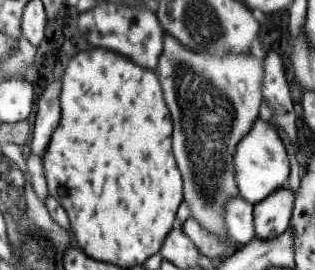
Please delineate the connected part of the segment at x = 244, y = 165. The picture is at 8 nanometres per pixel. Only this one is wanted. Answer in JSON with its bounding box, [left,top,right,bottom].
[234,118,289,205]

